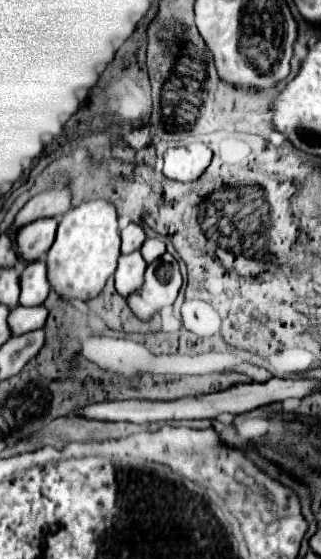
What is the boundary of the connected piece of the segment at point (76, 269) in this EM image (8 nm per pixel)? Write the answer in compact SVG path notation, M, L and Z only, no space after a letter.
M91 199L77 207L71 207L59 223L53 247L47 253L47 269L51 287L61 297L75 297L87 301L97 297L105 287L105 281L115 273L119 259L119 223L117 209L107 199Z

